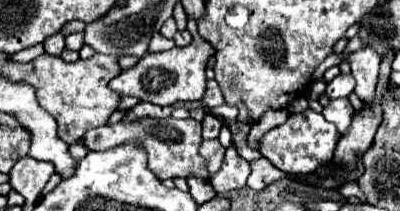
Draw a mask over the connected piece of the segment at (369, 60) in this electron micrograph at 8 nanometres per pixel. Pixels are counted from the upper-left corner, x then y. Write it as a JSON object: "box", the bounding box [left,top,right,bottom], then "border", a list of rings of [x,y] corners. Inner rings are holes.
{"box":[350,46,380,106],"border":[[[364,46],[358,52],[350,54],[350,66],[352,66],[352,76],[356,78],[356,96],[366,106],[370,106],[374,102],[380,56],[376,54],[374,48]]]}

